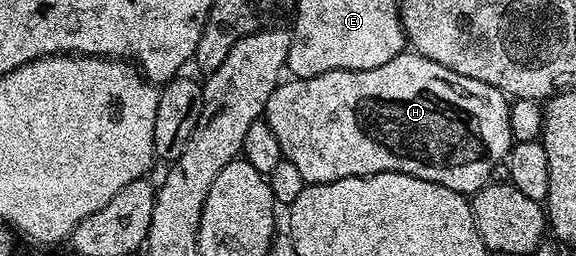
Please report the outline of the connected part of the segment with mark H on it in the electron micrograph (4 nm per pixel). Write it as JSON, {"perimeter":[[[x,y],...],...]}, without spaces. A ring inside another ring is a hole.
{"perimeter":[[[414,51],[398,53],[389,63],[381,63],[381,67],[373,67],[369,71],[325,71],[316,77],[297,77],[284,80],[269,95],[265,110],[265,120],[273,135],[277,135],[284,158],[301,171],[304,182],[309,185],[320,185],[346,177],[368,177],[374,173],[404,173],[417,179],[425,179],[429,183],[441,183],[441,187],[449,187],[453,191],[470,195],[483,188],[491,181],[493,167],[506,162],[511,151],[513,136],[510,127],[509,98],[497,87],[489,83],[481,83],[481,79],[469,79],[469,75],[457,75],[457,71],[449,71],[441,63],[433,63],[433,59],[425,59]]]}

